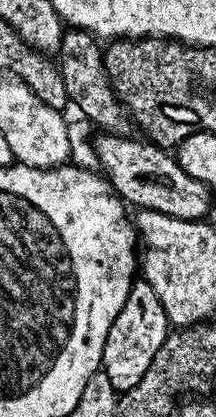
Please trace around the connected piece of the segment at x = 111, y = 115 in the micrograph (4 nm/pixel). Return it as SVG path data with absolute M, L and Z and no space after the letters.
M83 30L65 31L60 40L58 53L58 67L62 74L62 86L66 86L71 107L77 108L92 124L98 124L100 129L105 130L113 136L132 136L134 125L127 108L122 101L116 97L112 89L110 78L106 74L104 65L104 53L97 37Z

